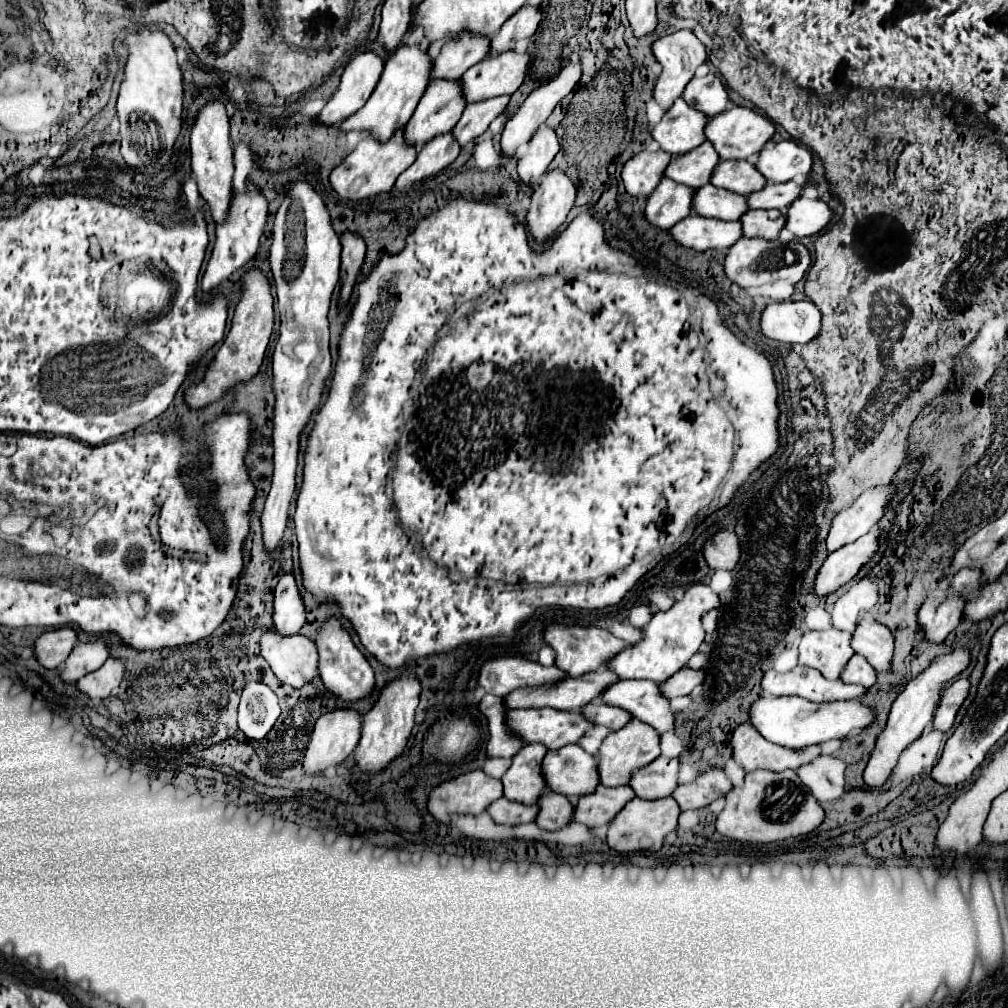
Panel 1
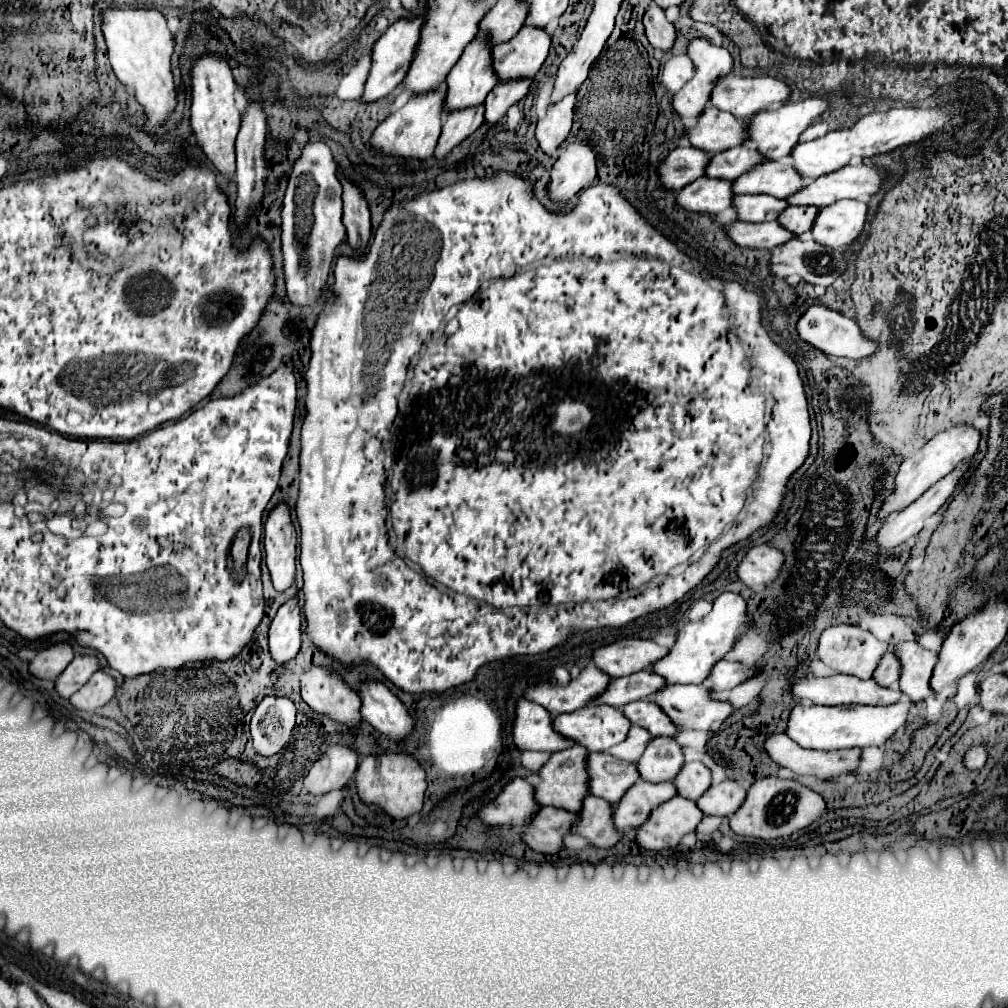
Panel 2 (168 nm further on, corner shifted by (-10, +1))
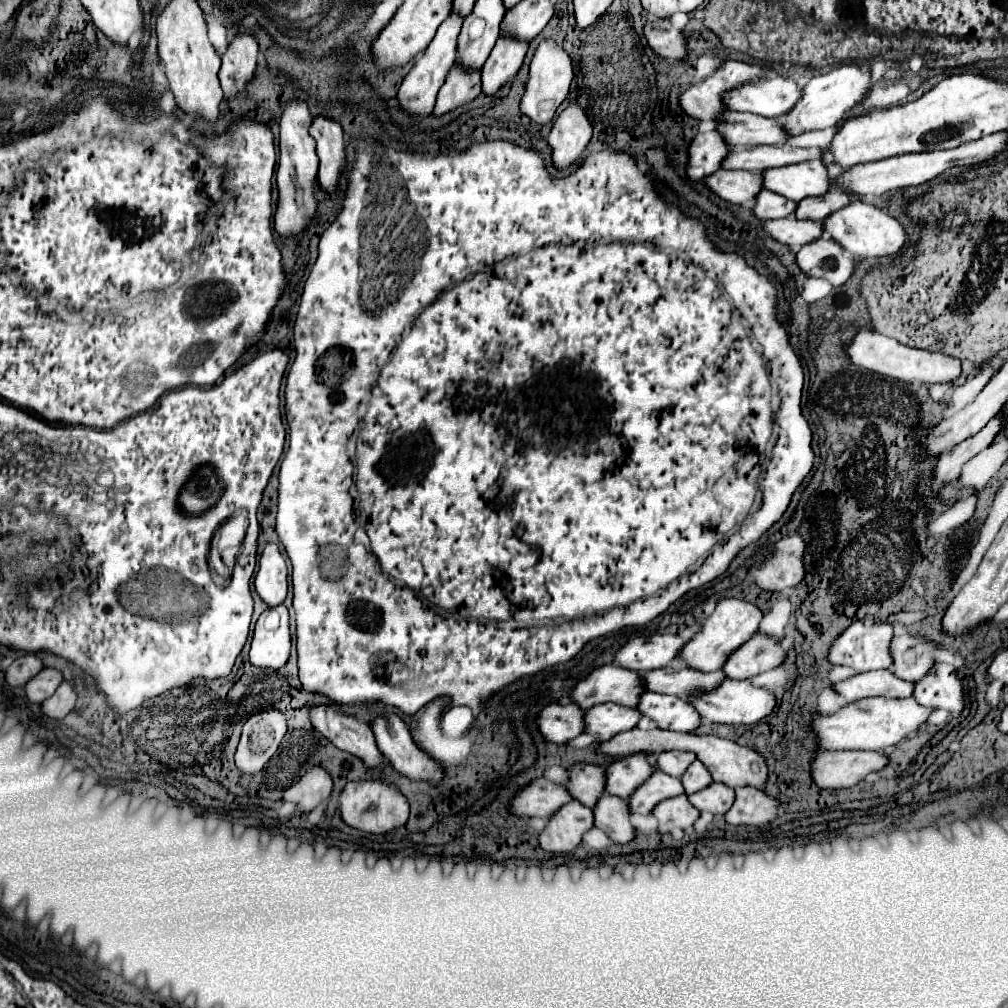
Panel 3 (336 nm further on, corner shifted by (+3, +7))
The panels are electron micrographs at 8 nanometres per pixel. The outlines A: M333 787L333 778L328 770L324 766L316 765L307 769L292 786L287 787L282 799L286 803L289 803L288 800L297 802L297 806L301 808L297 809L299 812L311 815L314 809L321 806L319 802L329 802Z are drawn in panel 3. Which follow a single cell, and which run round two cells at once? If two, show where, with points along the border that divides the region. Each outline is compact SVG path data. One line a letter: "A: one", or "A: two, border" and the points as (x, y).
A: one

